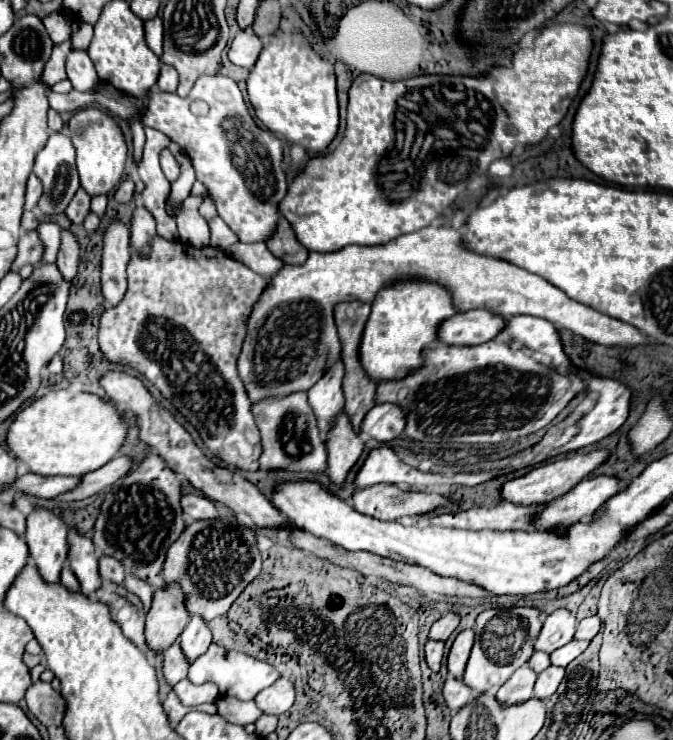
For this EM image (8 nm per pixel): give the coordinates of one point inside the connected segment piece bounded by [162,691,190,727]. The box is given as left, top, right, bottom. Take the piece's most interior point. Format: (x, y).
(174, 709)

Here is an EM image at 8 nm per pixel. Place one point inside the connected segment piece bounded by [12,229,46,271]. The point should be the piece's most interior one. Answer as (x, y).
(30, 247)

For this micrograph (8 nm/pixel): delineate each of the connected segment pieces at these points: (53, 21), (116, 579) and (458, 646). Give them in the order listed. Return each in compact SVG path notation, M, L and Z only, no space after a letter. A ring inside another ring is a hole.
M60 11L48 15L44 19L44 25L46 25L46 31L53 43L60 43L60 41L70 38L70 25L66 23L66 19Z
M100 557L100 577L104 581L122 585L126 573L124 573L124 567L120 565L120 561L116 561L112 557Z
M466 629L466 631L458 633L458 637L454 639L452 649L448 653L448 673L452 677L462 679L464 669L466 669L466 661L468 661L470 649L472 649L472 643L474 643L474 631L472 629Z

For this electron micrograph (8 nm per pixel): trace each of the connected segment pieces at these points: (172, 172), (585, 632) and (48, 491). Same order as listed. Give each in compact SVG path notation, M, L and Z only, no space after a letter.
M162 149L162 151L160 151L160 165L162 165L162 171L164 171L164 175L166 175L166 179L168 179L170 183L178 179L180 167L178 167L176 159L172 157L172 153L170 153L168 149Z
M594 615L594 617L586 617L586 619L582 619L580 623L578 623L578 627L576 627L576 633L574 633L574 639L578 639L578 641L590 641L596 633L600 631L600 619Z
M26 473L26 475L18 477L8 487L18 491L18 493L24 493L24 495L52 499L64 491L74 489L78 483L80 483L80 477L42 477L42 475Z

